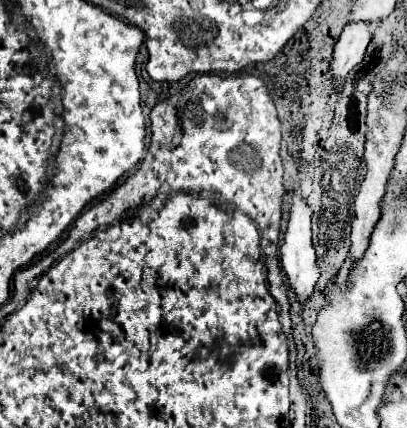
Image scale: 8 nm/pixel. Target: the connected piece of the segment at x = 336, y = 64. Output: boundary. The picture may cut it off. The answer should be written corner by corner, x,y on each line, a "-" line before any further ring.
350,23
344,27
338,43
332,51
330,75
336,87
342,87
346,75
364,59
364,51
372,37
372,25
368,23

